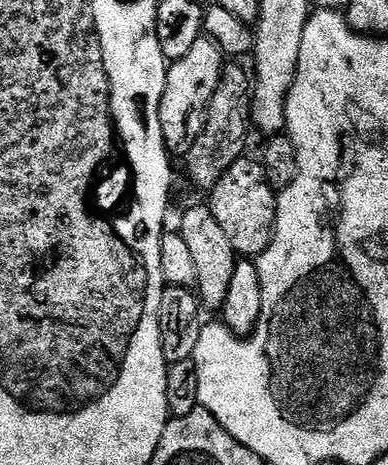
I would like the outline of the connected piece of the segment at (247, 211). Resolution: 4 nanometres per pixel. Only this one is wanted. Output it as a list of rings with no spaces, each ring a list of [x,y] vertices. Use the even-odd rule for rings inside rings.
[[[242,158],[218,178],[218,186],[210,193],[210,207],[214,218],[218,218],[218,226],[230,241],[237,257],[255,258],[261,256],[270,246],[272,236],[276,232],[277,189],[270,186],[264,173],[263,163],[259,159]]]

